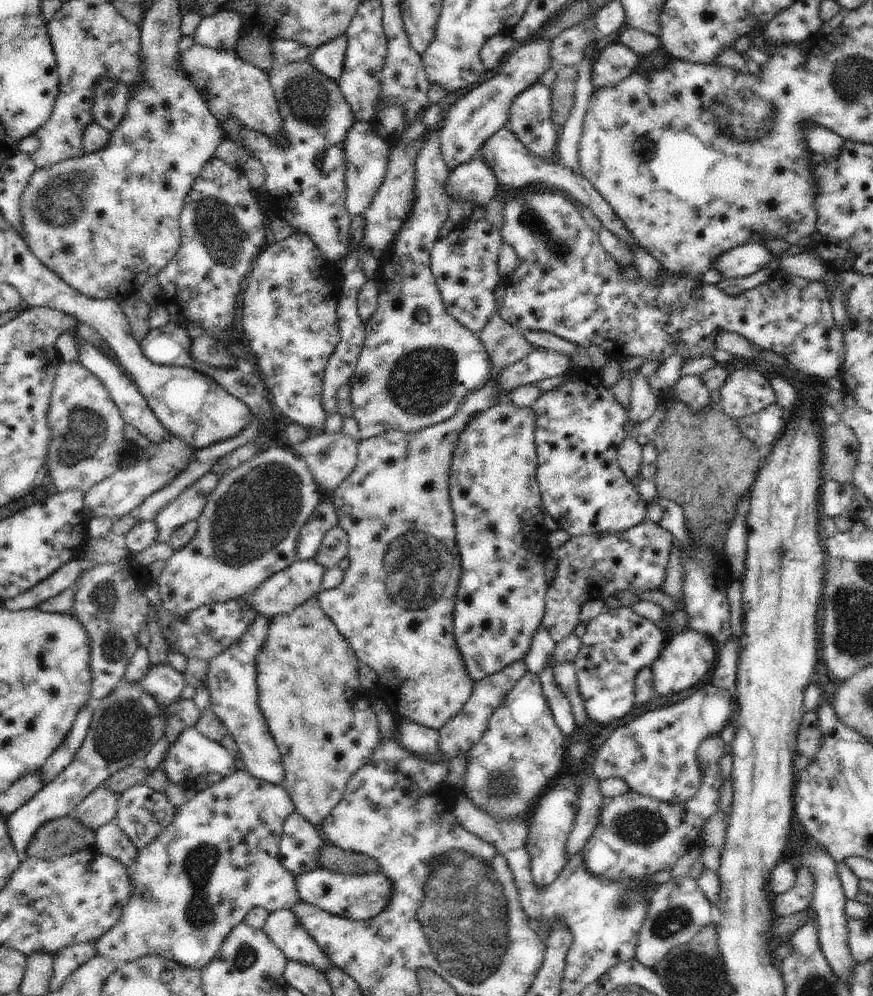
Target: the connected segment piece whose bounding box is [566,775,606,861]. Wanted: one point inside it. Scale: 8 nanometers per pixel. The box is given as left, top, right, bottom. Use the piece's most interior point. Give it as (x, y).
(591, 800)

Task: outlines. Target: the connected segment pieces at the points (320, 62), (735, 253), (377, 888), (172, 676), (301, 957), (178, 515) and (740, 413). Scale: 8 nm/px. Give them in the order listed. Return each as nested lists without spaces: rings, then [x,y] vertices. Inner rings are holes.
[[[342,34],[326,44],[322,44],[315,50],[315,54],[309,59],[323,76],[330,80],[340,81],[347,52],[348,40],[346,34]]]
[[[753,243],[738,246],[722,256],[712,264],[716,272],[720,272],[722,279],[745,278],[756,274],[771,262],[776,264],[777,259],[772,255],[764,243]]]
[[[323,867],[298,874],[295,877],[295,886],[300,901],[318,906],[332,915],[361,922],[367,922],[379,916],[386,909],[392,894],[391,880],[380,872],[379,874],[350,875],[332,872]]]
[[[158,664],[150,666],[138,686],[142,688],[142,692],[150,694],[160,706],[170,706],[181,697],[185,680],[183,673],[175,670],[171,664]]]
[[[292,909],[270,913],[261,930],[286,956],[286,960],[302,962],[322,972],[330,972],[330,968],[334,968],[330,958],[318,947],[302,924],[299,924]]]
[[[210,470],[158,512],[155,521],[158,528],[157,542],[169,544],[170,536],[176,528],[191,521],[198,521],[208,496],[212,495],[218,485],[219,478],[214,470]]]
[[[743,364],[728,376],[719,391],[720,409],[737,420],[761,412],[776,402],[776,392],[769,380]]]

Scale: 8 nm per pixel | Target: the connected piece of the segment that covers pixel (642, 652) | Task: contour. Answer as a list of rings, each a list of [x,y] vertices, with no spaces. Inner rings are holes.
[[[631,607],[606,608],[588,622],[574,660],[578,689],[588,718],[598,724],[610,724],[624,718],[634,708],[636,674],[644,666],[654,664],[667,642],[662,629]]]

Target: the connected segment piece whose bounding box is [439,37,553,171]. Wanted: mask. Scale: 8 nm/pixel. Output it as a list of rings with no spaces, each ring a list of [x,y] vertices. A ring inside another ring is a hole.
[[[538,37],[530,44],[515,46],[494,77],[485,82],[478,82],[451,108],[439,127],[442,158],[446,160],[446,166],[450,168],[450,171],[470,162],[474,154],[479,153],[482,144],[500,128],[505,127],[514,98],[539,83],[544,72],[550,68],[550,64],[553,64],[550,46],[552,41],[544,40],[542,37]]]

